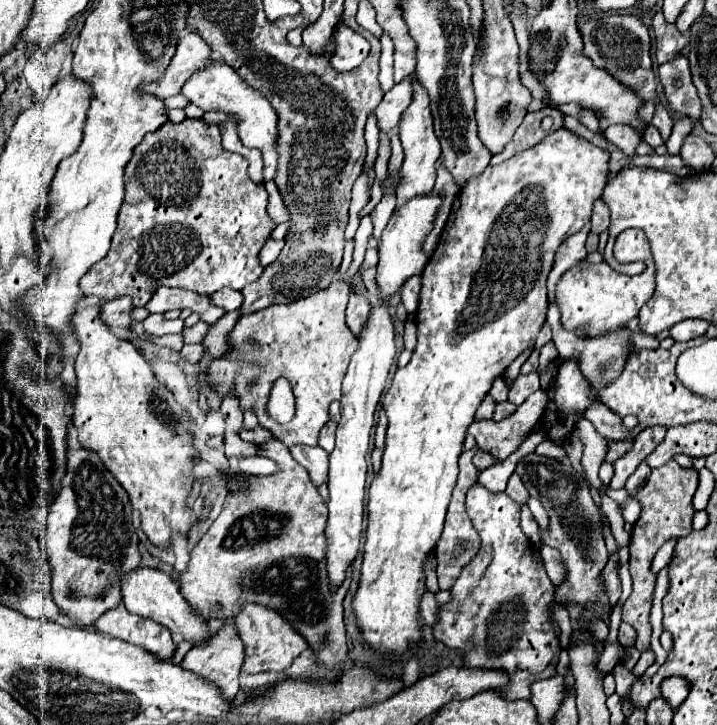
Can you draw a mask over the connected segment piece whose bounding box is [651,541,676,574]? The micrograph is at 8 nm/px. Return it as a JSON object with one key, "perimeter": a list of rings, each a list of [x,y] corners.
{"perimeter":[[[668,541],[664,543],[664,547],[656,553],[654,560],[651,565],[651,571],[657,574],[662,568],[666,567],[672,559],[672,553],[674,553],[674,547],[676,547],[676,541]]]}

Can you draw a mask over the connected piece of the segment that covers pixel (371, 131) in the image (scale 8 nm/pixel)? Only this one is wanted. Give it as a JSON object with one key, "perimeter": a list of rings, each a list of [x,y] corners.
{"perimeter":[[[374,111],[368,115],[366,127],[364,127],[364,139],[366,139],[366,145],[368,145],[366,163],[372,163],[376,159],[376,151],[378,151],[378,127],[376,127],[376,115],[374,115]]]}

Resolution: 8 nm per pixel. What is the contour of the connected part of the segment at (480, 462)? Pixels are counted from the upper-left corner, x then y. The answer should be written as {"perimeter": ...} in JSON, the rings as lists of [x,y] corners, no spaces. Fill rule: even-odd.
{"perimeter":[[[478,451],[478,453],[474,455],[474,465],[476,465],[476,469],[484,469],[484,467],[490,467],[490,465],[494,465],[494,463],[498,463],[498,459],[496,459],[494,455],[490,455],[488,451]]]}

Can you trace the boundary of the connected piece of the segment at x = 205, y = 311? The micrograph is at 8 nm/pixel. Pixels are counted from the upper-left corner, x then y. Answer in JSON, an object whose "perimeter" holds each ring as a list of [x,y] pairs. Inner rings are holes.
{"perimeter":[[[158,287],[152,299],[146,303],[150,313],[164,313],[170,309],[190,309],[200,315],[200,321],[214,323],[224,315],[224,309],[216,307],[208,297],[202,297],[194,291],[186,289],[172,289],[172,287]]]}

